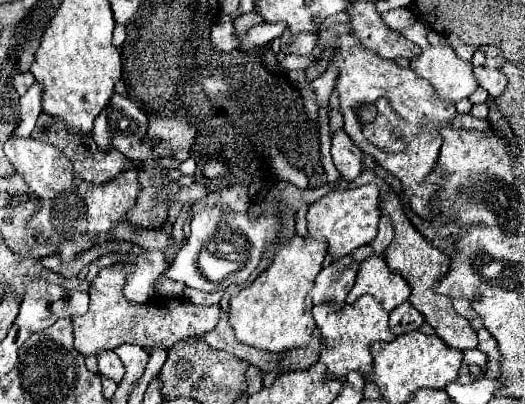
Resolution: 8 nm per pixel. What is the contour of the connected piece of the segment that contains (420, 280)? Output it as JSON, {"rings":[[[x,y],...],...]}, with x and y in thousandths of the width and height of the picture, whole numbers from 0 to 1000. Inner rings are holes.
{"rings":[[[741,470],[733,480],[733,490],[726,495],[722,505],[722,520],[730,535],[737,535],[749,554],[749,569],[752,569],[752,589],[749,599],[741,604],[737,624],[733,624],[733,644],[737,653],[764,673],[764,683],[775,693],[775,703],[783,708],[783,738],[779,748],[802,767],[802,777],[810,782],[810,797],[821,802],[832,822],[832,832],[859,861],[867,866],[897,866],[909,856],[909,822],[897,812],[893,792],[874,782],[859,752],[859,738],[855,733],[840,733],[829,723],[829,703],[832,703],[832,683],[840,683],[840,673],[851,673],[859,644],[851,629],[844,629],[840,619],[825,614],[825,604],[817,604],[790,564],[787,554],[779,550],[779,540],[771,535],[764,505],[760,505],[760,485]]]}

